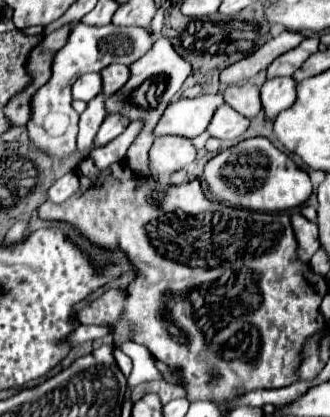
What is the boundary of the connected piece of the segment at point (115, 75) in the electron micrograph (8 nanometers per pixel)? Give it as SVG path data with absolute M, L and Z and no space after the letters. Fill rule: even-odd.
M112 64L104 68L100 74L104 80L104 96L112 96L112 92L118 92L128 82L128 76L130 76L128 66L124 64Z

